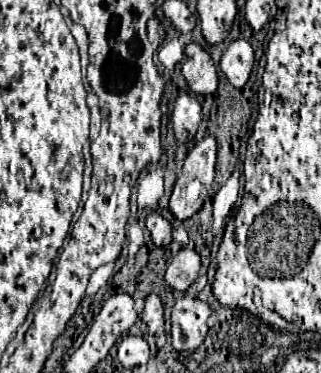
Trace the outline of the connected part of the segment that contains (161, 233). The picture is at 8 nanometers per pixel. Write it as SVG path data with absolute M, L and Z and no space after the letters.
M158 211L148 213L146 229L150 231L152 241L154 241L156 247L168 247L170 245L170 241L172 241L172 225Z

